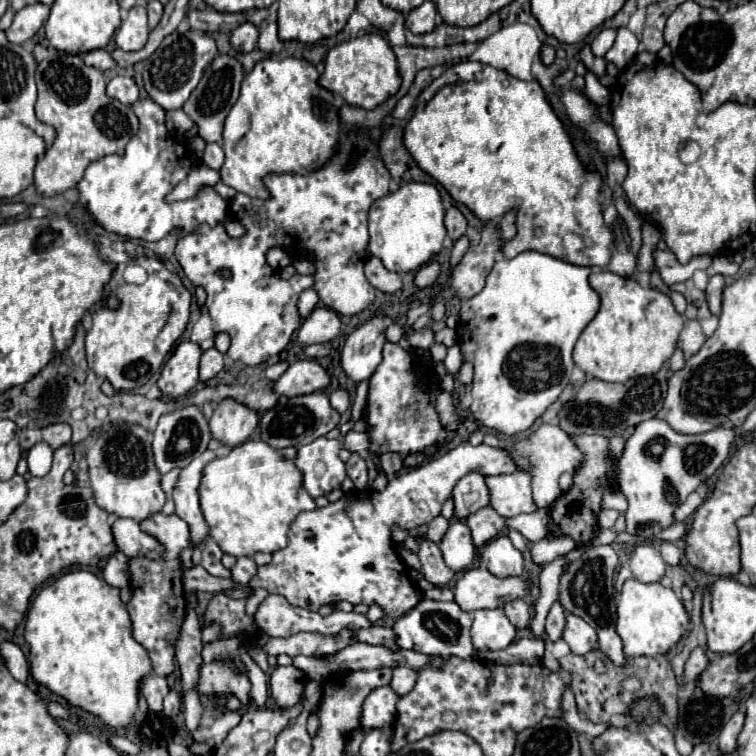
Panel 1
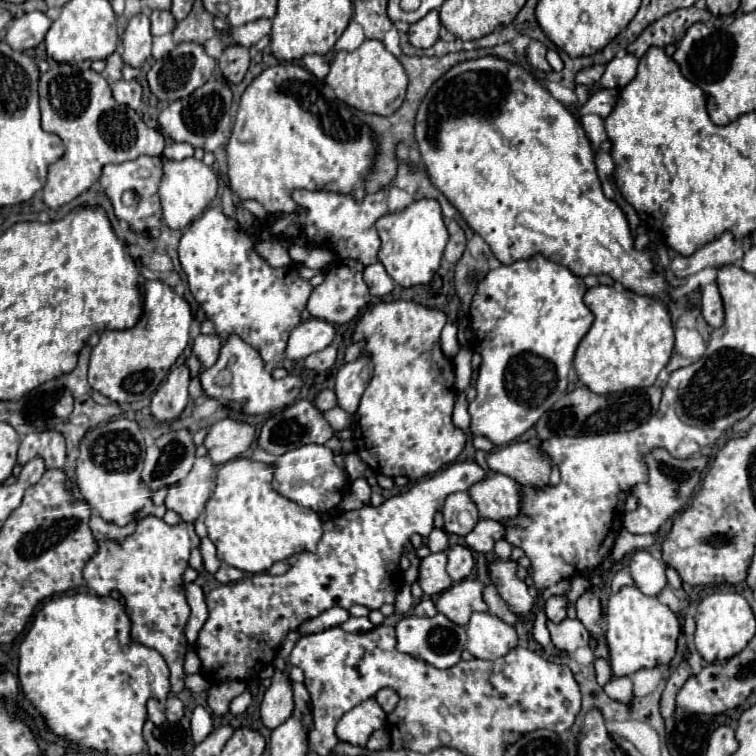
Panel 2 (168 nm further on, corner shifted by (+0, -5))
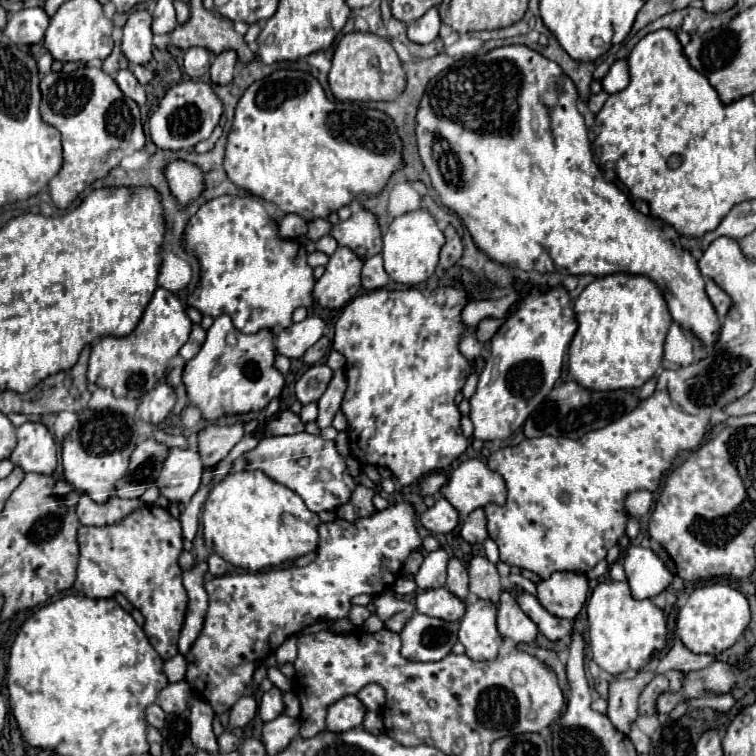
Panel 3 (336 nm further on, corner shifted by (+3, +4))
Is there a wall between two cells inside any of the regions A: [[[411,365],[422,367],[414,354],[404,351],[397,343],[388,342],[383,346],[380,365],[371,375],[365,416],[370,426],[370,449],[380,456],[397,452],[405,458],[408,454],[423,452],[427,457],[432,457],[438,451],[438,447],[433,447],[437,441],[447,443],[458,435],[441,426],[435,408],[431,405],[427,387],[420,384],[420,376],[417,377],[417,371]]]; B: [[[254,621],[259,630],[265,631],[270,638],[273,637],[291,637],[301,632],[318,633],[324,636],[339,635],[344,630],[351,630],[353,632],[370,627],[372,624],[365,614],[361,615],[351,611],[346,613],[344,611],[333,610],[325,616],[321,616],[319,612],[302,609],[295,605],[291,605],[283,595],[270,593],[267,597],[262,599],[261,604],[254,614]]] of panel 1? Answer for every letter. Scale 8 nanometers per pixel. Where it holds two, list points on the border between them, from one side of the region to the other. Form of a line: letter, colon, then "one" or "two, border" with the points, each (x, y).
A: one
B: one

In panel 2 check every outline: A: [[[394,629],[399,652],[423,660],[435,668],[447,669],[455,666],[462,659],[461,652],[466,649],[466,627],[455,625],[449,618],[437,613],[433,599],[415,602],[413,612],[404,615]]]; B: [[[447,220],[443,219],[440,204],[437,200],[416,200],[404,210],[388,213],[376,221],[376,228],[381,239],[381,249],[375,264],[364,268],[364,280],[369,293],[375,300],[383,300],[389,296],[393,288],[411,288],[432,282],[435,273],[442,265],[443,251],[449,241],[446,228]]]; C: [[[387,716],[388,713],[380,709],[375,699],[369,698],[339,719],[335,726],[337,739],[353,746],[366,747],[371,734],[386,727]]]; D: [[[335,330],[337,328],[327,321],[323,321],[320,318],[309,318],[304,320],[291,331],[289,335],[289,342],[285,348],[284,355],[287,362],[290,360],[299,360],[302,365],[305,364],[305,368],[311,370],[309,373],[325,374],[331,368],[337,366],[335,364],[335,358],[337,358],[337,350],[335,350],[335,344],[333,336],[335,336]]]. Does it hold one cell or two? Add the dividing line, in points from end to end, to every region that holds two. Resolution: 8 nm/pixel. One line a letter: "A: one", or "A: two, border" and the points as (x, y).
A: two, border (412, 613), (418, 616), (429, 617), (438, 613)
B: two, border (380, 261), (387, 274), (395, 286)
C: one
D: two, border (333, 344), (314, 351), (302, 362)

